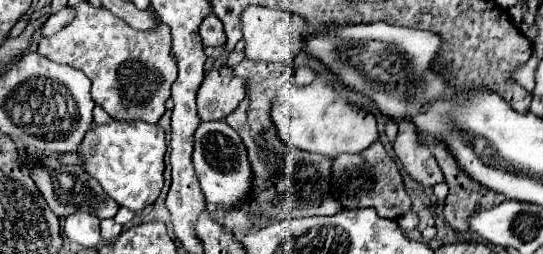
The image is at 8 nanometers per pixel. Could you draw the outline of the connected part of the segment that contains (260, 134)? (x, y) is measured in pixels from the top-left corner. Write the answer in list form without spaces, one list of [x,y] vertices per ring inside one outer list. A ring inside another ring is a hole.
[[[243,60],[239,62],[233,72],[245,80],[247,96],[243,102],[225,118],[225,122],[241,136],[243,144],[249,152],[249,162],[253,166],[253,198],[249,204],[241,206],[235,212],[221,212],[215,204],[209,204],[207,210],[211,212],[213,220],[223,224],[233,234],[247,234],[249,222],[247,216],[251,212],[267,214],[273,222],[279,218],[301,218],[301,216],[331,216],[339,212],[339,206],[333,196],[329,196],[329,176],[331,176],[331,160],[321,154],[309,154],[291,150],[283,144],[275,132],[275,126],[269,120],[269,106],[271,98],[277,94],[283,84],[293,83],[294,69],[289,64],[271,64],[271,62],[255,62]]]

